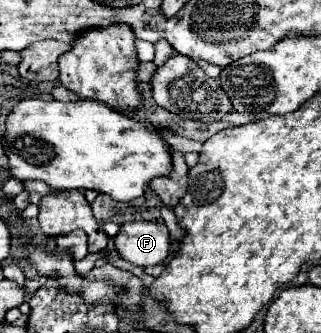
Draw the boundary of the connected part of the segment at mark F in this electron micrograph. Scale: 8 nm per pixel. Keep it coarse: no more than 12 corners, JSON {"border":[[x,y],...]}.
{"border":[[153,221],[125,223],[113,241],[139,267],[169,255],[169,231]]}

